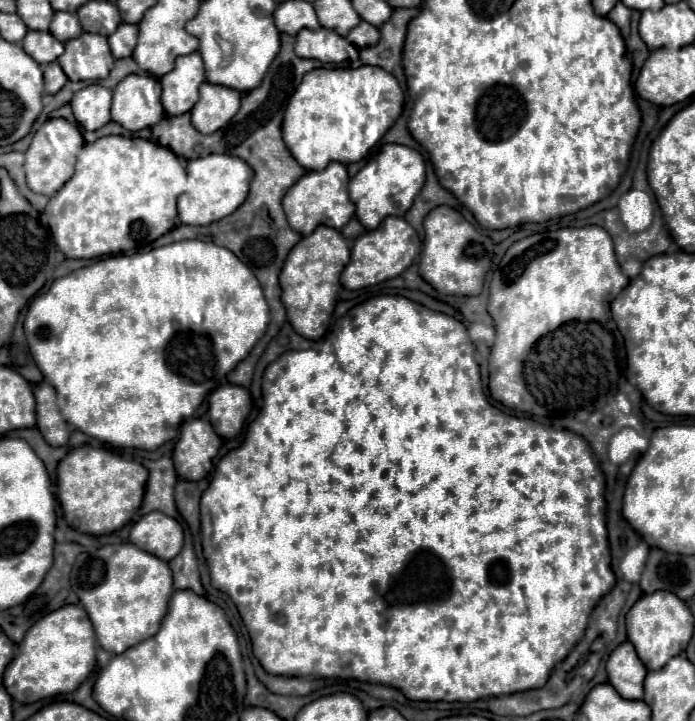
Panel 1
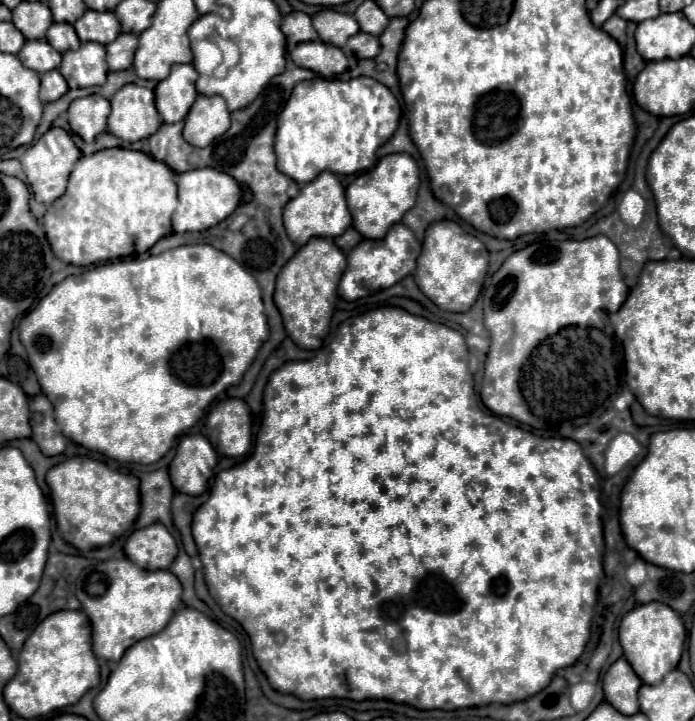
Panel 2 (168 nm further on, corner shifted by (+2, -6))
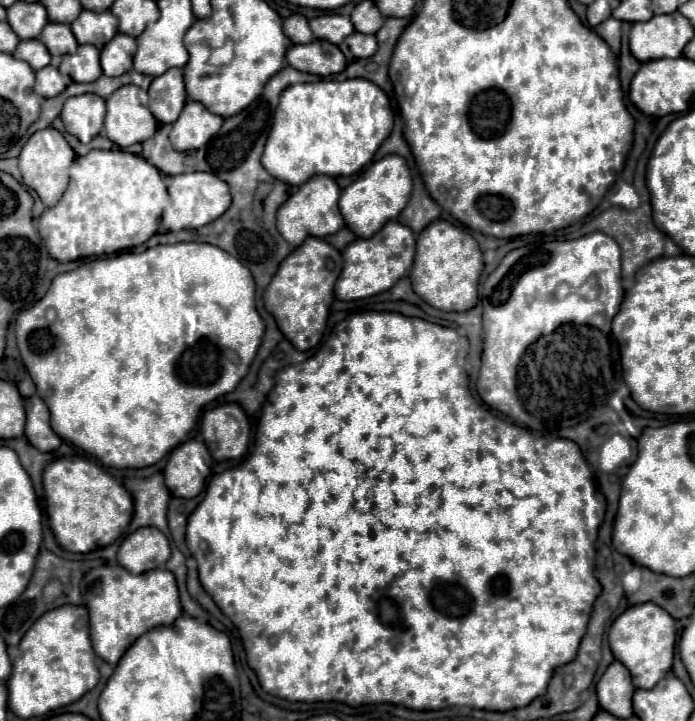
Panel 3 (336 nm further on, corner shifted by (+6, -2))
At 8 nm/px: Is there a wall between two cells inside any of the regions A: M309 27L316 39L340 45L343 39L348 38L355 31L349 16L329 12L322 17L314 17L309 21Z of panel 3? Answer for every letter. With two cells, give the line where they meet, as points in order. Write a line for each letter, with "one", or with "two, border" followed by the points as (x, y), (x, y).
A: one

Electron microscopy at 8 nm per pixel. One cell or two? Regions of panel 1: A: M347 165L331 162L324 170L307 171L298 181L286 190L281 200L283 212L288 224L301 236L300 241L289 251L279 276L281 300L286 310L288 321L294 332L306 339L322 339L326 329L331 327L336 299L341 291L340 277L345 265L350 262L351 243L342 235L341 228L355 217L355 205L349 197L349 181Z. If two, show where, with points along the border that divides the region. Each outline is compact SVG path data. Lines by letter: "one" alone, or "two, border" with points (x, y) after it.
A: two, border (340, 230), (326, 224), (320, 224), (308, 234), (301, 236)

